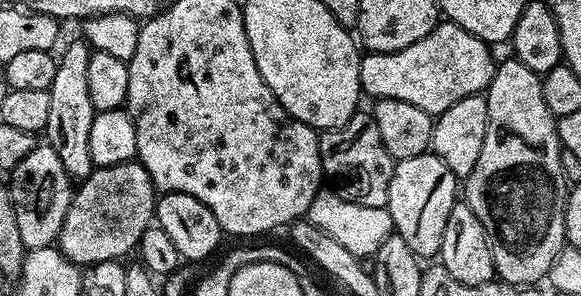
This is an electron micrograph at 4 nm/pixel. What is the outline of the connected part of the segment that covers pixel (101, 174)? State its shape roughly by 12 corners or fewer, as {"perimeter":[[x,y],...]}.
{"perimeter":[[134,158],[76,185],[56,247],[120,261],[154,223],[158,193]]}

